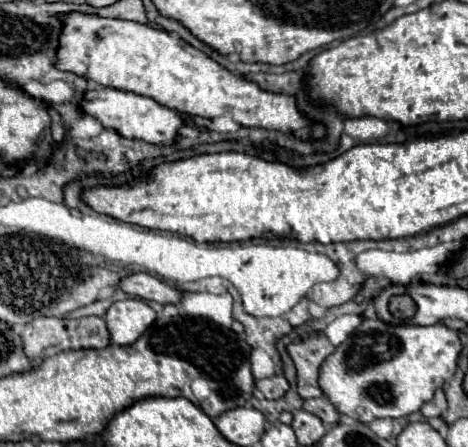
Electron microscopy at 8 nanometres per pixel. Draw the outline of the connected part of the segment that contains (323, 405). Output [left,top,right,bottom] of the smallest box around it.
[304,395,340,423]

